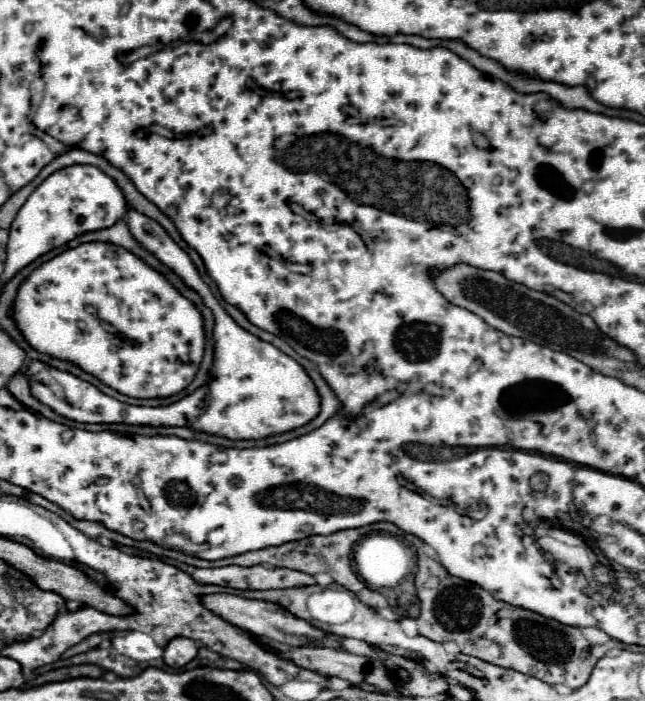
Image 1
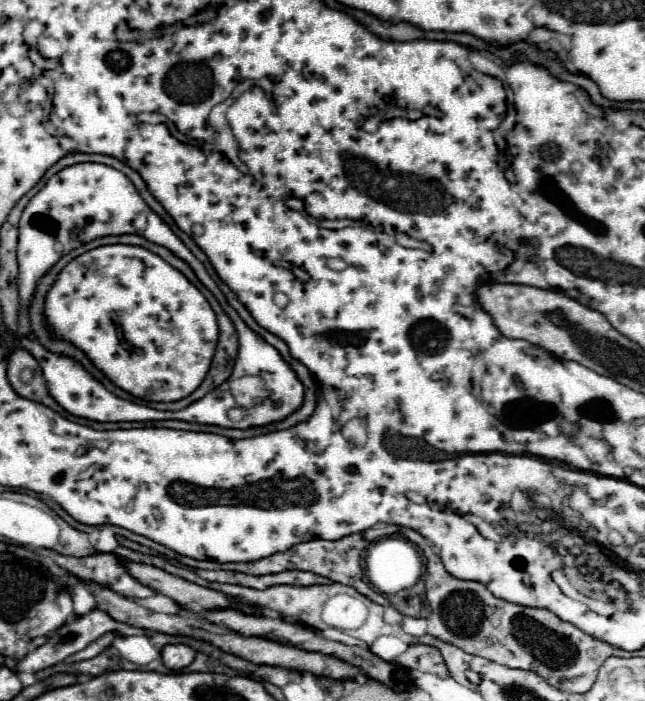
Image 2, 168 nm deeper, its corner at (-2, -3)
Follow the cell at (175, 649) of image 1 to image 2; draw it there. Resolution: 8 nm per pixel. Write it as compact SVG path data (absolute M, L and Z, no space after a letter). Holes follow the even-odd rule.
M167 645L161 651L163 663L171 671L181 671L195 659L195 651L189 645Z

